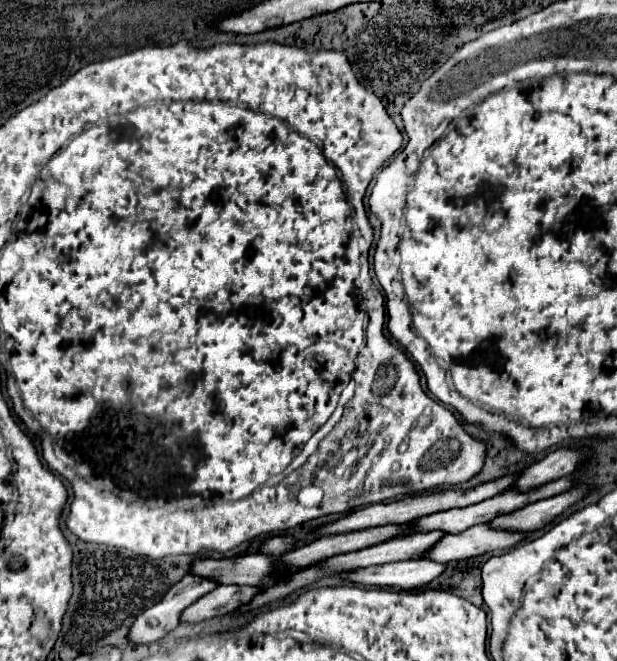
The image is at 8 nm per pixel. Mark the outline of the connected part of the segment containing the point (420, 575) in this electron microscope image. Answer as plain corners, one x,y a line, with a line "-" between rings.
424,558
424,560
404,560
404,562
368,566
362,570
354,570
350,574
340,574
340,578
360,582
360,584
396,586
402,590
414,590
430,584
444,570
446,570
444,564

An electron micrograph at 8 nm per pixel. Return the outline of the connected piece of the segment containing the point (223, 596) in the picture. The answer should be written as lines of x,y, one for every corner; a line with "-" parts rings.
216,586
212,592
208,592
206,596
202,596
200,600
196,600
192,606
188,606
182,614
180,614
180,622
186,624
198,624
202,620
210,620
214,616
224,616
234,612
238,606
248,604
252,600
252,596
258,592
260,588
256,586

